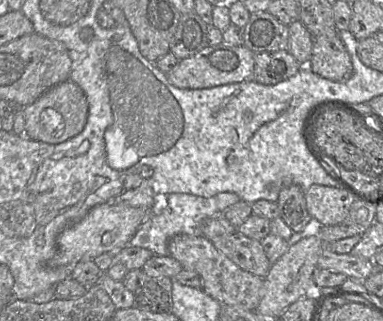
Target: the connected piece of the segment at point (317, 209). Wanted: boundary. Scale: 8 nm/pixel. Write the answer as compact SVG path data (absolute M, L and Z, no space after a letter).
M314 184L304 192L307 211L320 226L343 223L355 198L345 189Z

